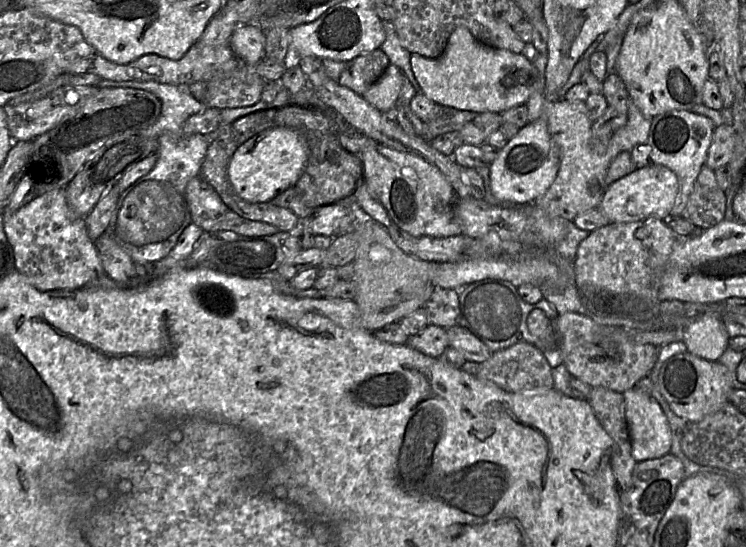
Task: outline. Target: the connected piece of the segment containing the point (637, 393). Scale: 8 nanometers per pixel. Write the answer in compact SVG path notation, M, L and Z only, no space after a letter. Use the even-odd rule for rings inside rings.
M635 386L623 394L632 456L636 462L670 453L672 431L660 404L649 393Z

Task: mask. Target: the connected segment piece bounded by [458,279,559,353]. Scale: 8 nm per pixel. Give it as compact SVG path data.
M486 279L466 285L458 291L458 301L458 325L469 330L493 353L521 341L536 344L536 338L530 334L527 323L534 310L542 310L549 323L558 330L556 318L559 315L548 300L543 298L536 304L528 304L521 299L517 288L507 281Z

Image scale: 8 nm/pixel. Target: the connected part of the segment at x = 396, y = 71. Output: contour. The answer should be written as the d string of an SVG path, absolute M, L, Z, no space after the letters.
M390 63L379 79L363 94L363 98L380 112L387 113L397 107L405 78L401 69Z

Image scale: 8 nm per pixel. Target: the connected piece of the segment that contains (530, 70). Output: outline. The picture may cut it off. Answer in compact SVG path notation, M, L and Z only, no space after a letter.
M458 27L451 33L439 57L411 54L411 66L421 94L439 106L461 111L502 113L526 104L533 92L545 88L545 75L540 75L533 62L522 53L485 45L465 27Z

